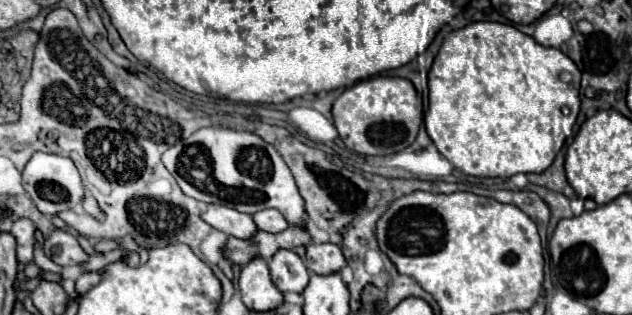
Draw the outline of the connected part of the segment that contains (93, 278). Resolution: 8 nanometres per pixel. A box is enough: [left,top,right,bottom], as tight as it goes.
[76,272,102,294]

